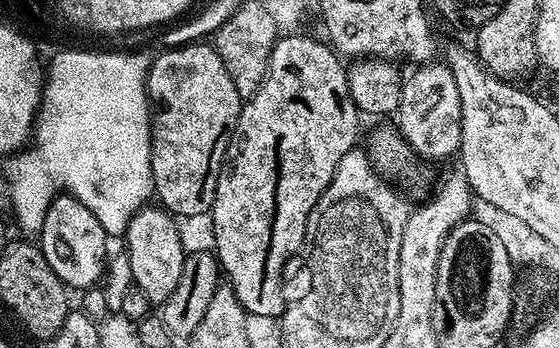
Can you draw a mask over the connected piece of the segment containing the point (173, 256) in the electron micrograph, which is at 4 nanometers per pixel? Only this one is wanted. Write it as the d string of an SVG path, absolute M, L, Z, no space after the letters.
M145 207L138 210L130 219L127 233L123 234L126 252L131 263L132 284L146 295L153 306L160 307L170 295L174 295L174 287L182 279L182 267L186 256L184 241L180 238L177 218L163 207Z

